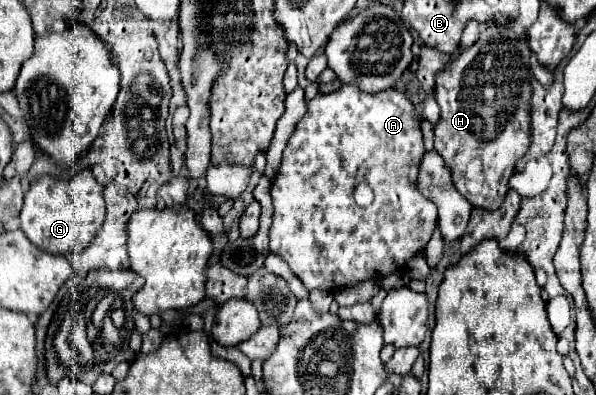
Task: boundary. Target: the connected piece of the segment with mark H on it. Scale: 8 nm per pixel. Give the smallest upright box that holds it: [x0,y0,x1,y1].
[434,17,532,211]

